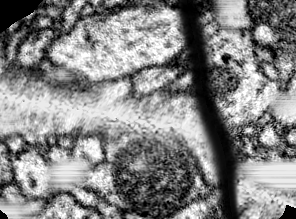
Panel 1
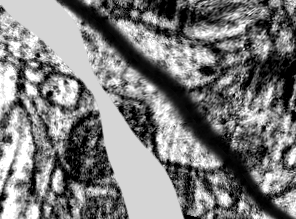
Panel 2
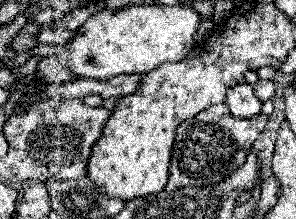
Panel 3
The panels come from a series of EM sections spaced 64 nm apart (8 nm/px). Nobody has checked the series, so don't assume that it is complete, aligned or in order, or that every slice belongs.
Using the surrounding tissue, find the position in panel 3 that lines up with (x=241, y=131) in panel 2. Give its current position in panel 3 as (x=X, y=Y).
(x=51, y=120)

